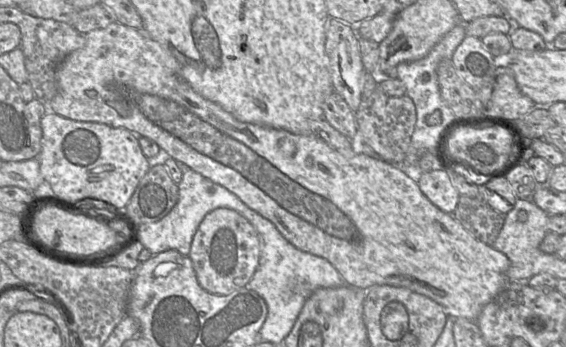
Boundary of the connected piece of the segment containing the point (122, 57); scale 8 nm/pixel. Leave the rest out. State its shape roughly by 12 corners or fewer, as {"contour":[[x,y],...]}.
{"contour":[[117,21],[49,111],[125,128],[345,285],[476,321],[509,259],[399,165],[237,120]]}

